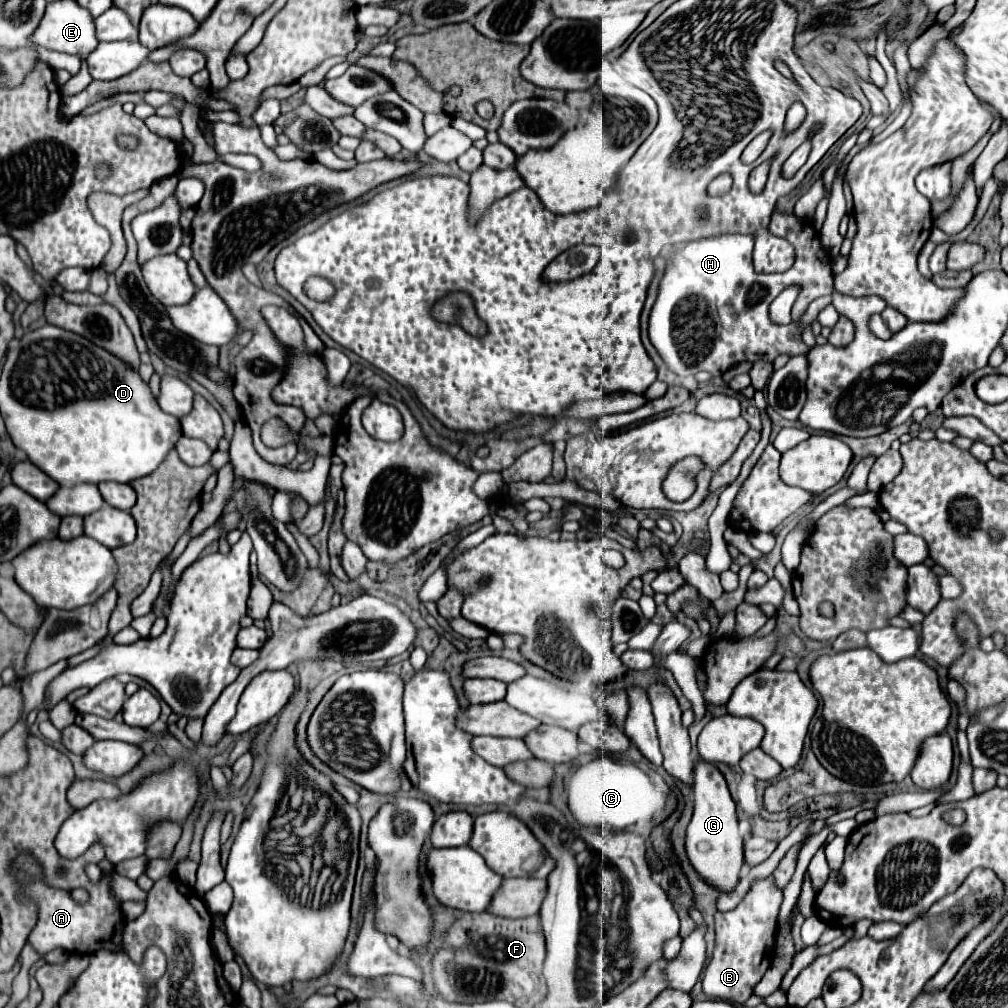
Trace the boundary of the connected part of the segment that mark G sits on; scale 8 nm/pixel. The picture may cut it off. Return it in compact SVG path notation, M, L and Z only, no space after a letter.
M704 759L694 763L692 771L692 791L694 791L694 815L686 833L686 853L698 871L710 885L728 893L736 887L740 869L744 865L742 837L738 833L738 817L736 805L730 797L728 785L720 769Z

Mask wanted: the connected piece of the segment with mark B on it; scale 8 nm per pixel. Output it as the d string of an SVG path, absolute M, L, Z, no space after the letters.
M772 877L760 879L752 885L740 905L726 913L716 913L716 945L710 963L702 975L702 991L708 997L724 999L730 1003L744 1005L752 995L754 987L764 977L772 963L774 941L776 941L776 917L782 903L782 889L776 887Z

